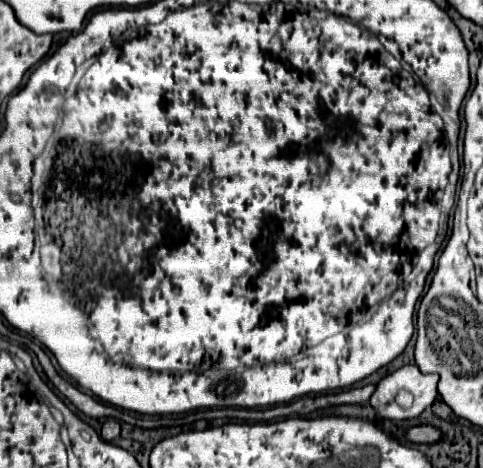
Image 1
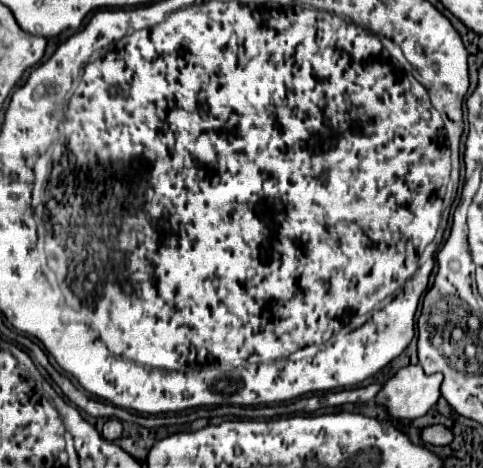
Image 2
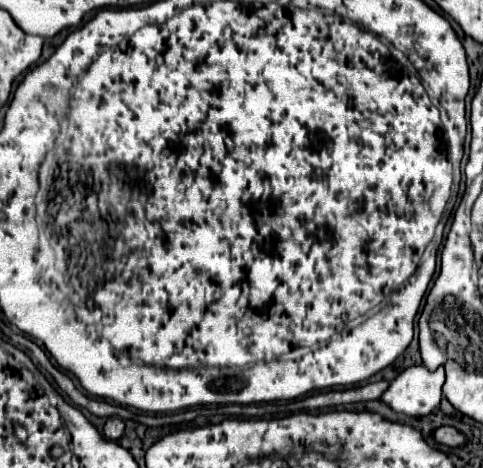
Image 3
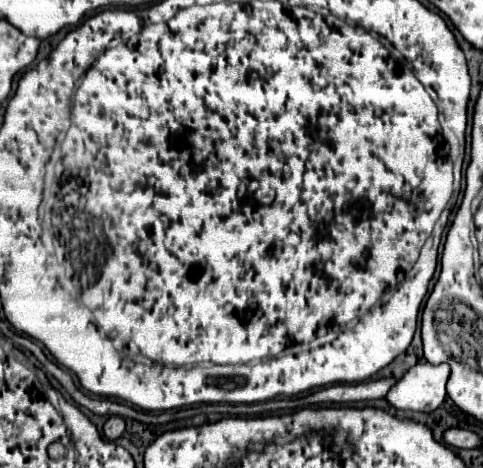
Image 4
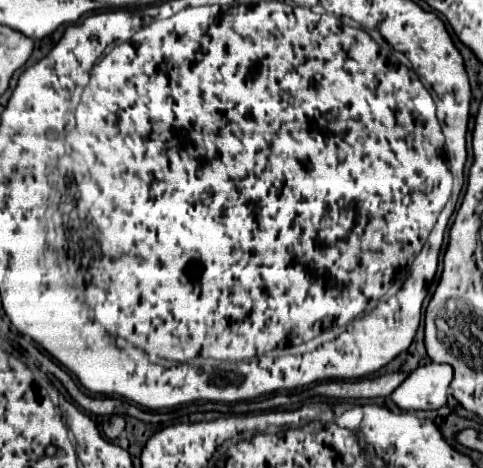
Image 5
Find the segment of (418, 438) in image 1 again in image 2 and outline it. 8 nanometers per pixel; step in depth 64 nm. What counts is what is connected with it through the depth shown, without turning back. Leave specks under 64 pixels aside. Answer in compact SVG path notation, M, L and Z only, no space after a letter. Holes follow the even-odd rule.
M428 426L422 432L422 440L428 444L436 444L436 446L446 446L452 442L452 438L454 434L446 426Z

